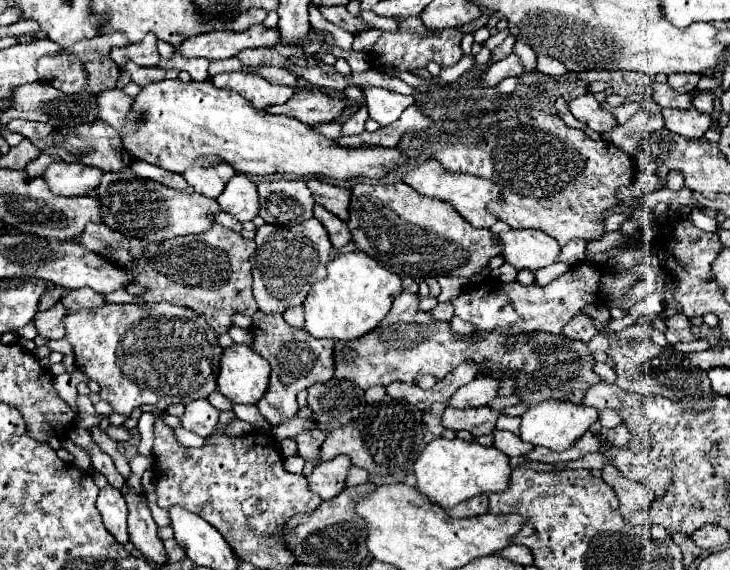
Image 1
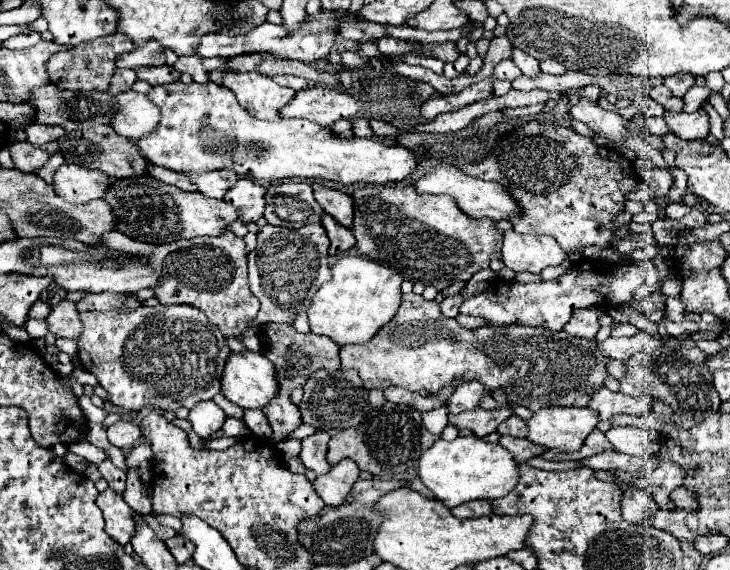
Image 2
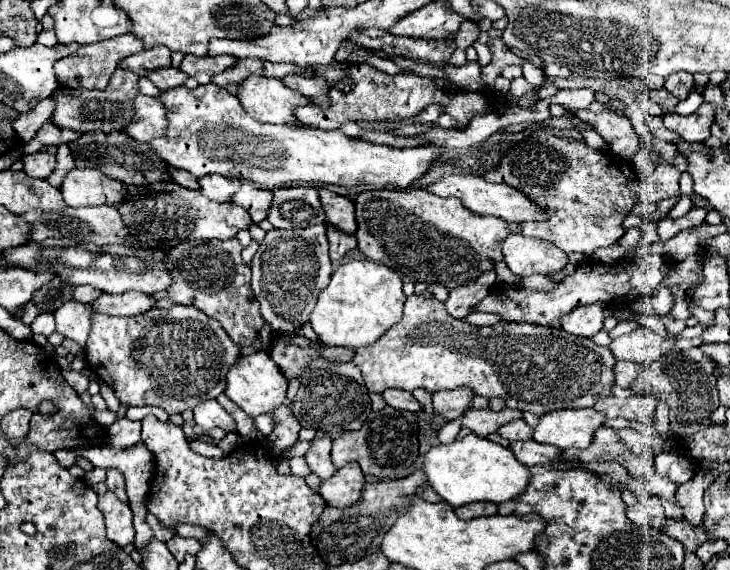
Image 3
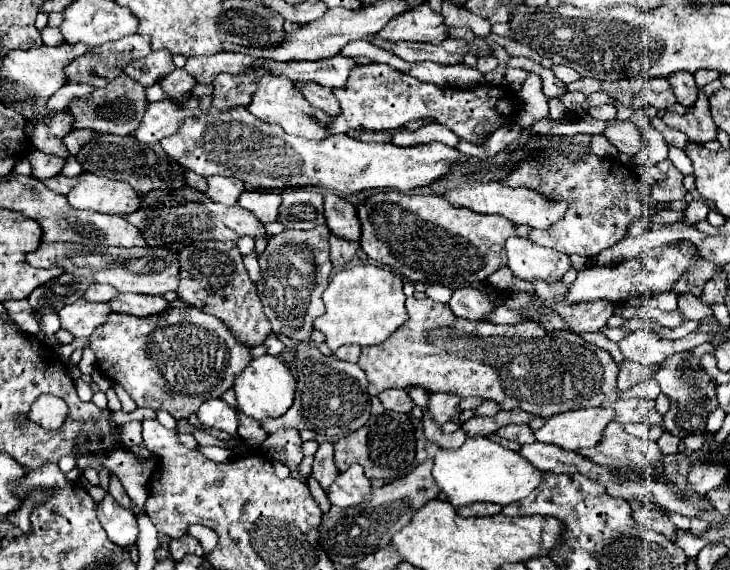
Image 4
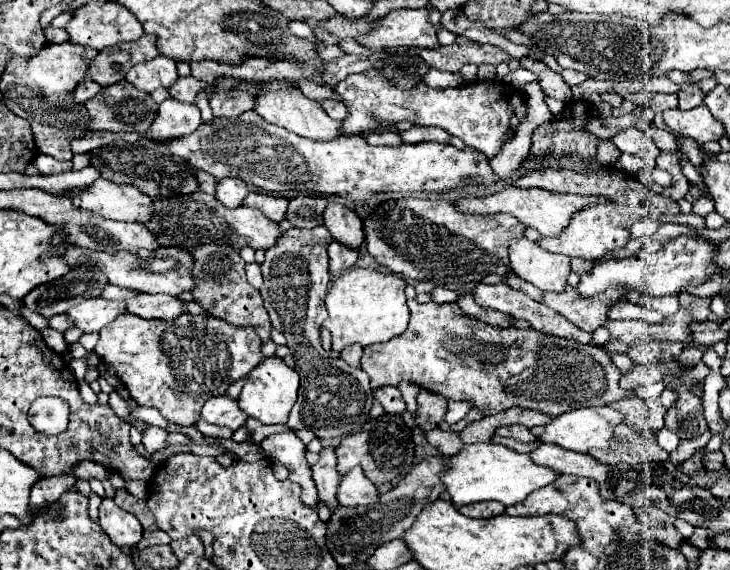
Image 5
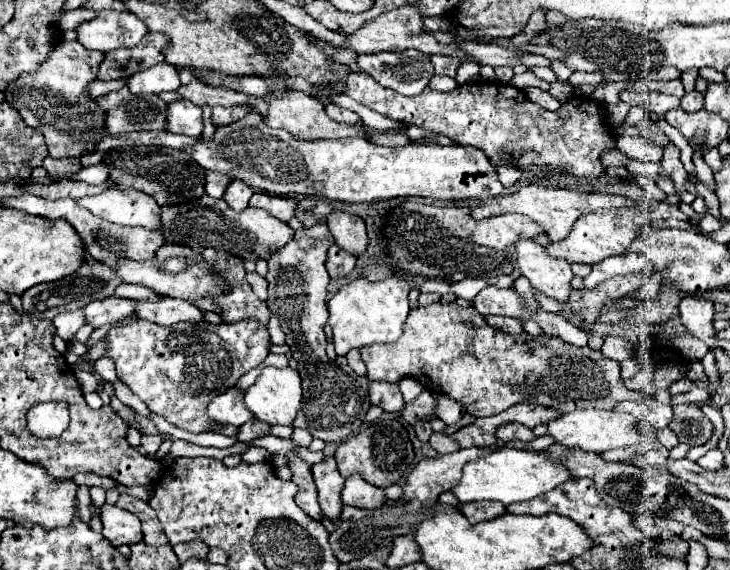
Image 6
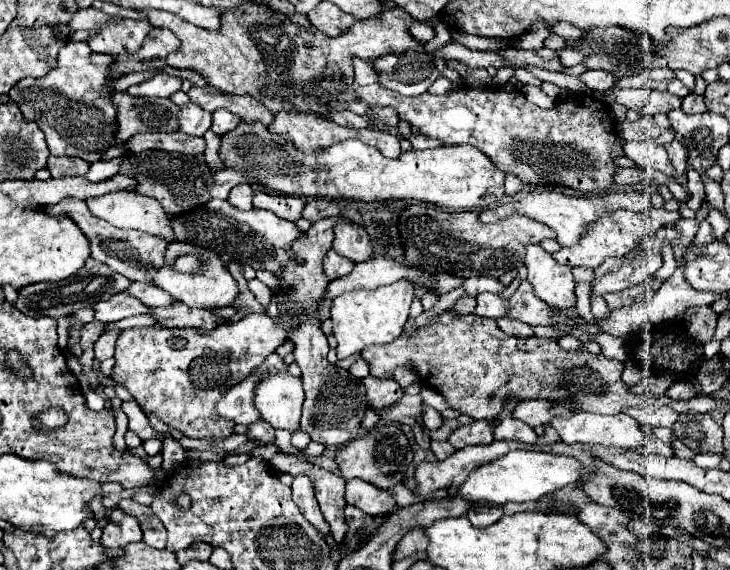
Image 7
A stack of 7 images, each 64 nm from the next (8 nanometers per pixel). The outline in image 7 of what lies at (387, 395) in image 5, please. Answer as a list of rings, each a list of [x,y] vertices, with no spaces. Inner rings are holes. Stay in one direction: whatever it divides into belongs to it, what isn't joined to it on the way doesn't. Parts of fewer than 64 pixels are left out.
[[[366,376],[364,380],[366,386],[366,396],[370,406],[374,408],[392,408],[392,404],[396,404],[400,400],[400,396],[404,396],[400,384],[396,380],[384,380],[384,378],[374,378],[374,376]]]

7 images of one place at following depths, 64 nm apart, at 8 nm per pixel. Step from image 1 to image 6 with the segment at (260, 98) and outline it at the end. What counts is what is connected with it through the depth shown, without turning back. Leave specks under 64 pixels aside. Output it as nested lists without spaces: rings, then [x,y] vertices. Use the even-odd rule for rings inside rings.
[[[286,92],[282,98],[278,96],[272,96],[270,102],[268,102],[270,110],[268,110],[268,116],[264,116],[264,122],[272,128],[284,128],[288,130],[294,138],[298,140],[318,140],[318,138],[330,138],[330,140],[336,140],[336,138],[348,138],[348,136],[358,136],[362,138],[366,132],[362,126],[348,126],[348,124],[340,124],[340,122],[334,122],[326,116],[324,112],[324,106],[316,100],[316,98],[310,98],[302,92]]]

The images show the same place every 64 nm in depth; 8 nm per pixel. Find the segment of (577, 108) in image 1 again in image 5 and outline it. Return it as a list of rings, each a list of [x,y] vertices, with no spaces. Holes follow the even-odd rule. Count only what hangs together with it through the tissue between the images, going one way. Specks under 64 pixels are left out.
[[[638,128],[620,130],[618,134],[612,136],[612,142],[620,152],[636,154],[636,156],[642,156],[642,158],[656,158],[658,152],[660,152],[658,146],[646,134],[642,134]]]

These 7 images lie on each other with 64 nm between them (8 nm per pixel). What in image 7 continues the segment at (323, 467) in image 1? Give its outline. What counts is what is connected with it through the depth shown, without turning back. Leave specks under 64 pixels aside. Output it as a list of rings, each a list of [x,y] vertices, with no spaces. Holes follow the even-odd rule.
[[[364,480],[346,482],[346,504],[360,508],[366,514],[388,514],[394,510],[394,498],[388,490],[380,490]]]

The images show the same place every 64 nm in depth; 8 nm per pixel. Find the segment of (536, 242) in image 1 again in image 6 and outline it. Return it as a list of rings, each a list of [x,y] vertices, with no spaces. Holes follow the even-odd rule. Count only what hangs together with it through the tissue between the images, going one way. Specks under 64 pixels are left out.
[[[520,240],[516,244],[516,268],[530,280],[530,284],[546,296],[564,302],[570,296],[570,264],[550,256],[540,244]]]

